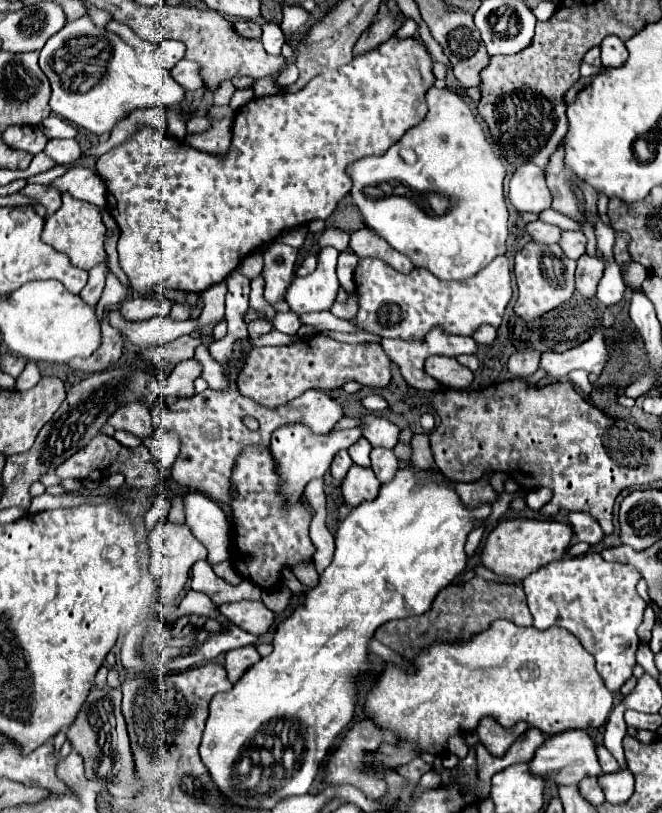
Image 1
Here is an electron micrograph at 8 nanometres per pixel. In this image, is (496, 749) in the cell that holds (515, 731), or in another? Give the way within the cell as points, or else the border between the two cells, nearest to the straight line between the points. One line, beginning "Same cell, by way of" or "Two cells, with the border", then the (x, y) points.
Same cell, by way of (505, 742)

